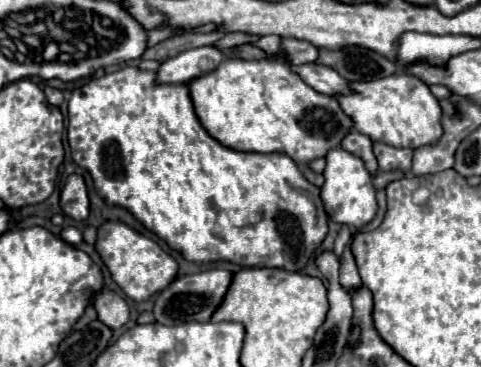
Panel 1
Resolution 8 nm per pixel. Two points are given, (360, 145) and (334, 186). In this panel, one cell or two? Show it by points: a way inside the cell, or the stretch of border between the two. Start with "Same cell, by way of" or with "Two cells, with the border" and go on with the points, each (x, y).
Two cells, with the border (340, 147), (343, 147), (347, 152), (352, 152), (355, 156), (363, 158), (369, 172), (375, 175)

